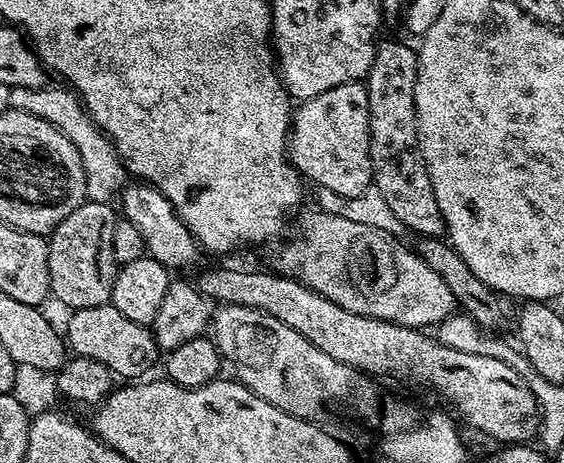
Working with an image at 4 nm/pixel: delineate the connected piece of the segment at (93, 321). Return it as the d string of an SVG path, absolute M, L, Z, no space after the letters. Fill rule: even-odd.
M113 305L94 306L71 310L71 319L67 322L65 342L72 355L89 360L97 360L97 364L105 364L112 375L123 377L123 380L139 380L155 361L160 361L161 351L155 342L155 335L148 327L128 320L122 312L117 312Z

